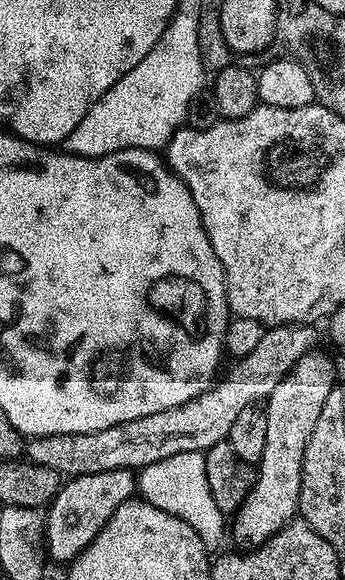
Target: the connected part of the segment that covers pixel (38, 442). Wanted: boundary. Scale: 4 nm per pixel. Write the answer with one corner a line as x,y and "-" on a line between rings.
284,325
267,327
253,353
242,356
227,379
204,389
180,407
165,409
149,417
125,421
109,429
84,435
41,435
26,444
25,455
30,462
58,471
60,476
96,475
117,469
144,469
156,460
172,454
190,451
206,452
213,445
224,442
231,434
231,422
241,409
263,401
289,374
315,343
315,330
311,325

